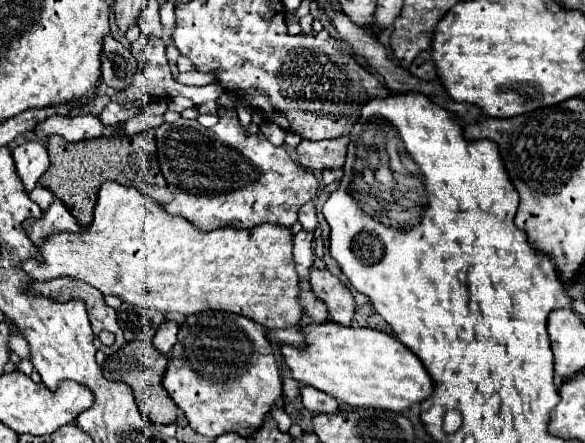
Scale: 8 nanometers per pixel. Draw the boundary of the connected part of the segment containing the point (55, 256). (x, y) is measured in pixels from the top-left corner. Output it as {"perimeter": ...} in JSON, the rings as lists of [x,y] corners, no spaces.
{"perimeter":[[[106,182],[100,188],[94,208],[94,222],[78,234],[56,234],[42,244],[42,260],[24,262],[22,268],[38,282],[50,278],[72,276],[102,294],[120,296],[122,302],[134,306],[152,306],[160,312],[178,312],[184,316],[202,310],[222,310],[246,316],[266,330],[296,326],[302,320],[298,302],[298,274],[292,256],[292,232],[278,224],[260,224],[252,230],[218,228],[202,232],[182,216],[168,214],[162,204],[144,196],[136,188],[126,188],[116,182]]]}

